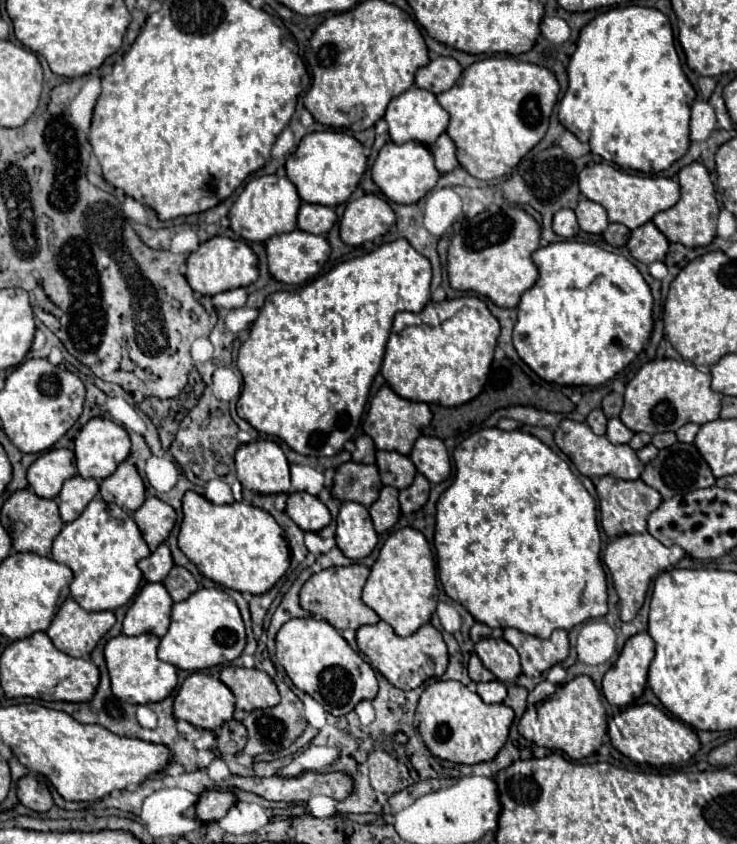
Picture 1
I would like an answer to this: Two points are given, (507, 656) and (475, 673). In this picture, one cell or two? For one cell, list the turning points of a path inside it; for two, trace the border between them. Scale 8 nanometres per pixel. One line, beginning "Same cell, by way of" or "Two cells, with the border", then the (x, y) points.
Two cells, with the border (474, 652), (479, 656), (480, 662), (483, 663), (483, 665), (489, 671), (491, 671), (493, 675), (495, 675), (496, 680)

